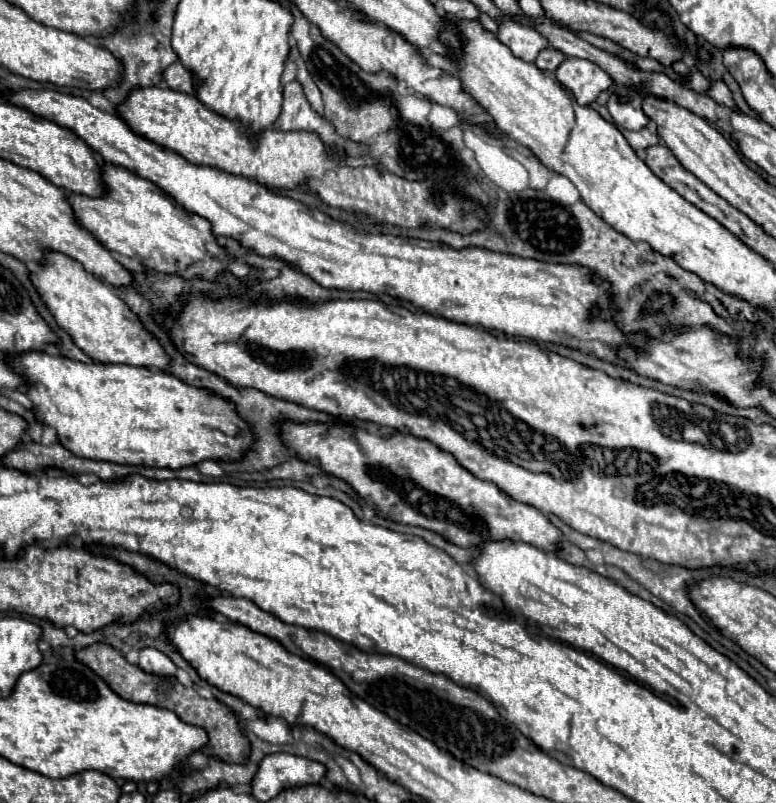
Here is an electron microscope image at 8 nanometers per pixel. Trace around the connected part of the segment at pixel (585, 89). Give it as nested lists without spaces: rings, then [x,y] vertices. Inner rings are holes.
[[[567,57],[555,71],[557,81],[569,89],[579,105],[591,105],[601,91],[611,87],[611,77],[587,59]]]

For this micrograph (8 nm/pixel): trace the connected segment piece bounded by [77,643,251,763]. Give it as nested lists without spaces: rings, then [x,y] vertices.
[[[95,643],[91,647],[85,647],[77,651],[77,659],[91,667],[119,697],[133,701],[133,703],[149,703],[157,707],[165,707],[173,713],[177,713],[185,723],[203,727],[207,731],[207,745],[201,749],[201,753],[209,757],[217,757],[225,763],[247,763],[247,755],[251,753],[251,743],[247,735],[243,733],[239,719],[235,719],[235,713],[217,699],[203,699],[195,693],[193,687],[181,685],[175,677],[157,677],[149,675],[137,665],[131,665],[119,651],[115,651],[111,645]]]

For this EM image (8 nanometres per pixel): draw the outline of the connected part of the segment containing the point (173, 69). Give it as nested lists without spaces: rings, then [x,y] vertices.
[[[171,63],[171,67],[167,67],[163,71],[163,83],[173,89],[173,91],[181,91],[181,93],[195,93],[195,85],[193,85],[193,75],[179,63]]]

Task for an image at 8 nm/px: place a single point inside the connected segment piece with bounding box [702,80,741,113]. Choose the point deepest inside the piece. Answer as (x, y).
(719, 91)

